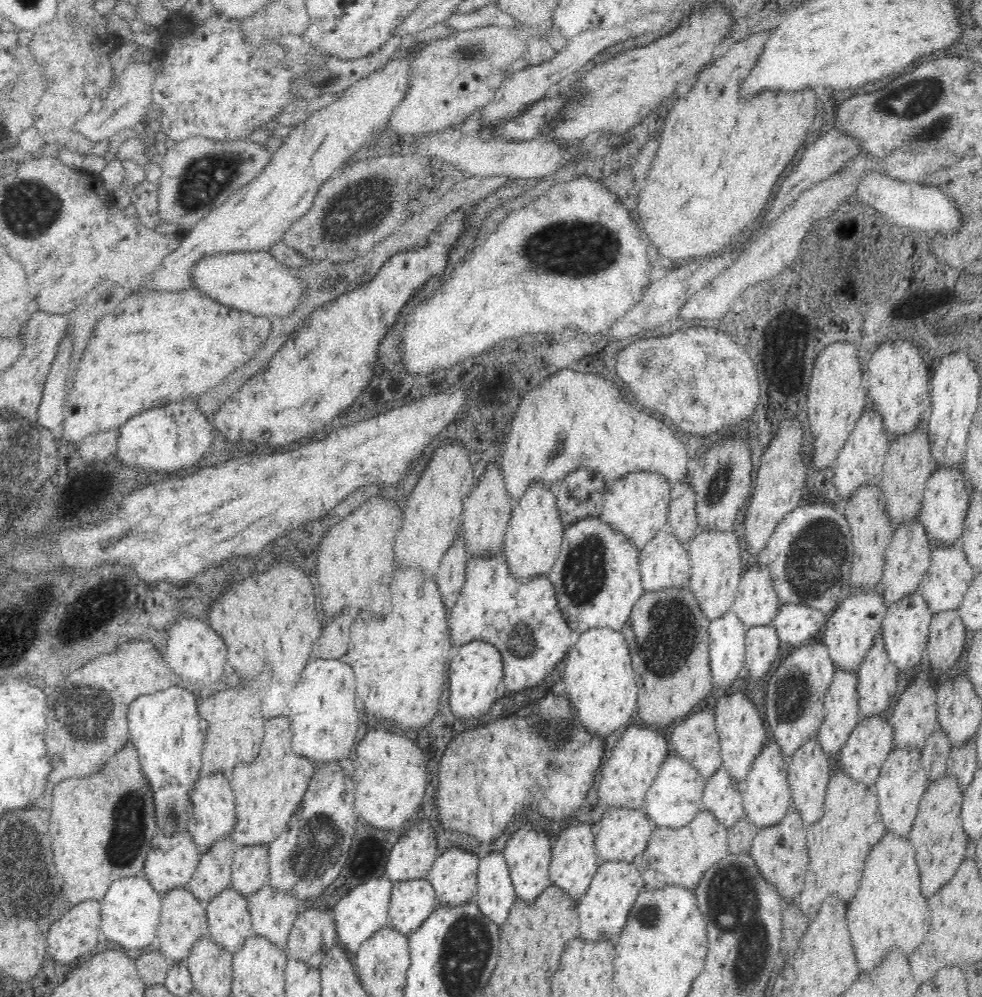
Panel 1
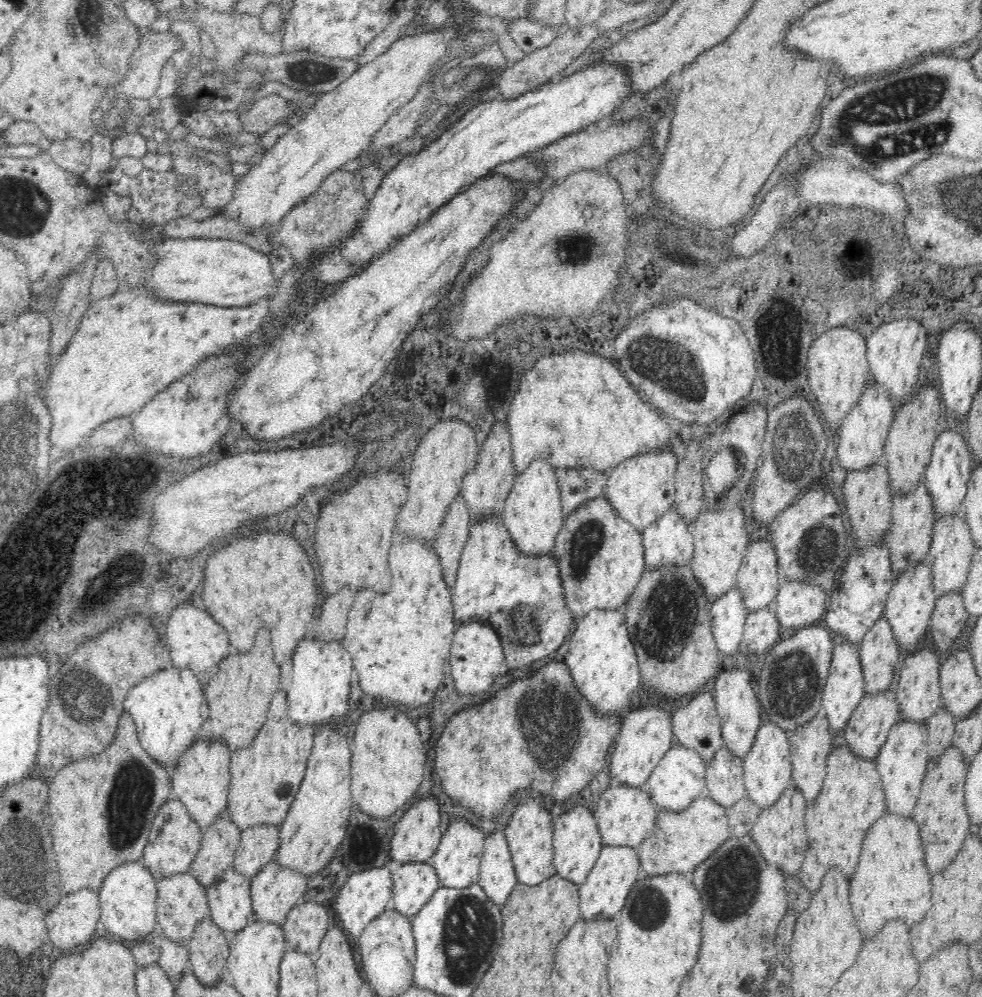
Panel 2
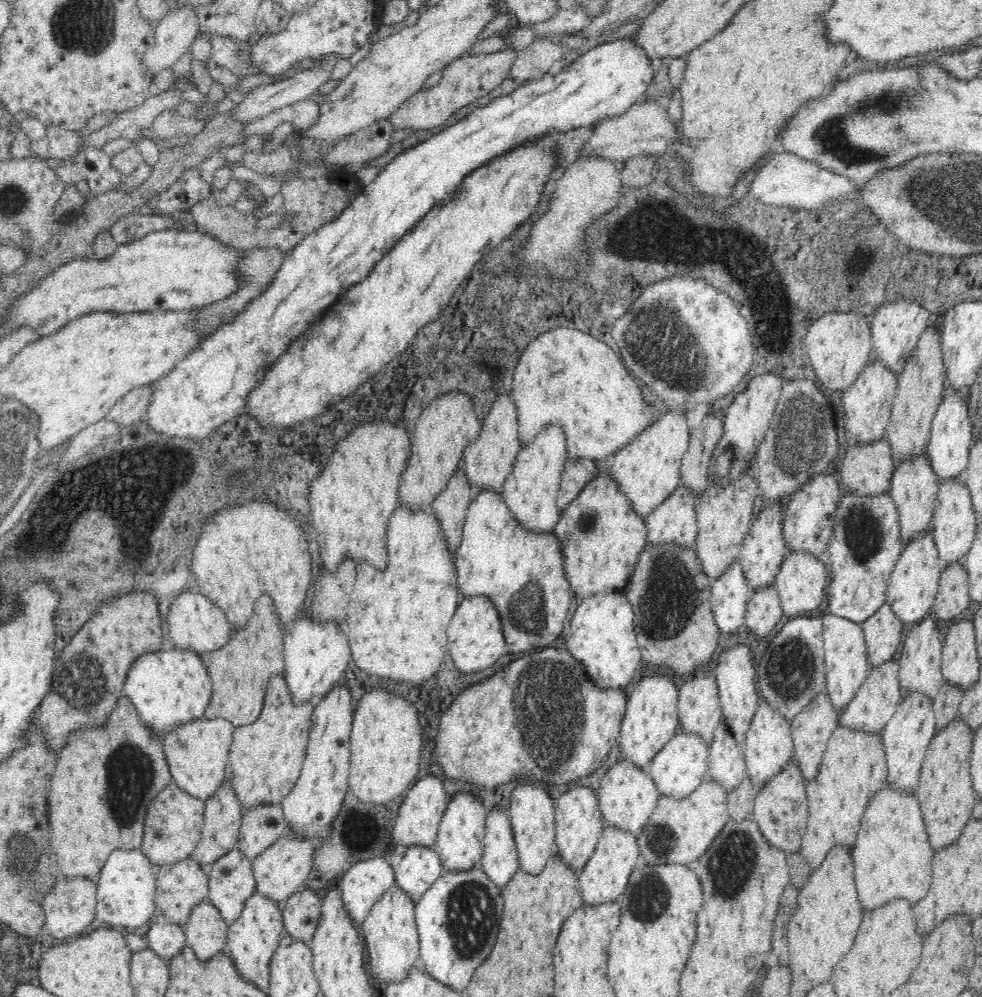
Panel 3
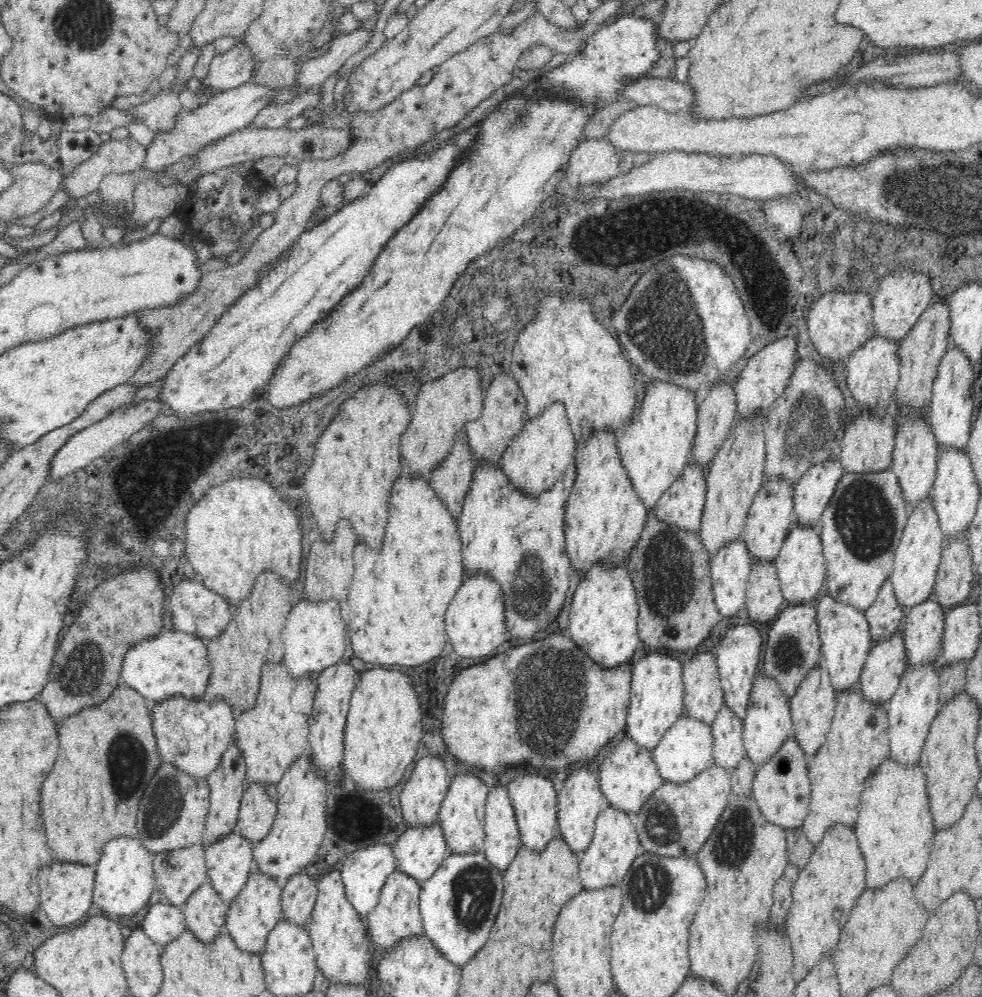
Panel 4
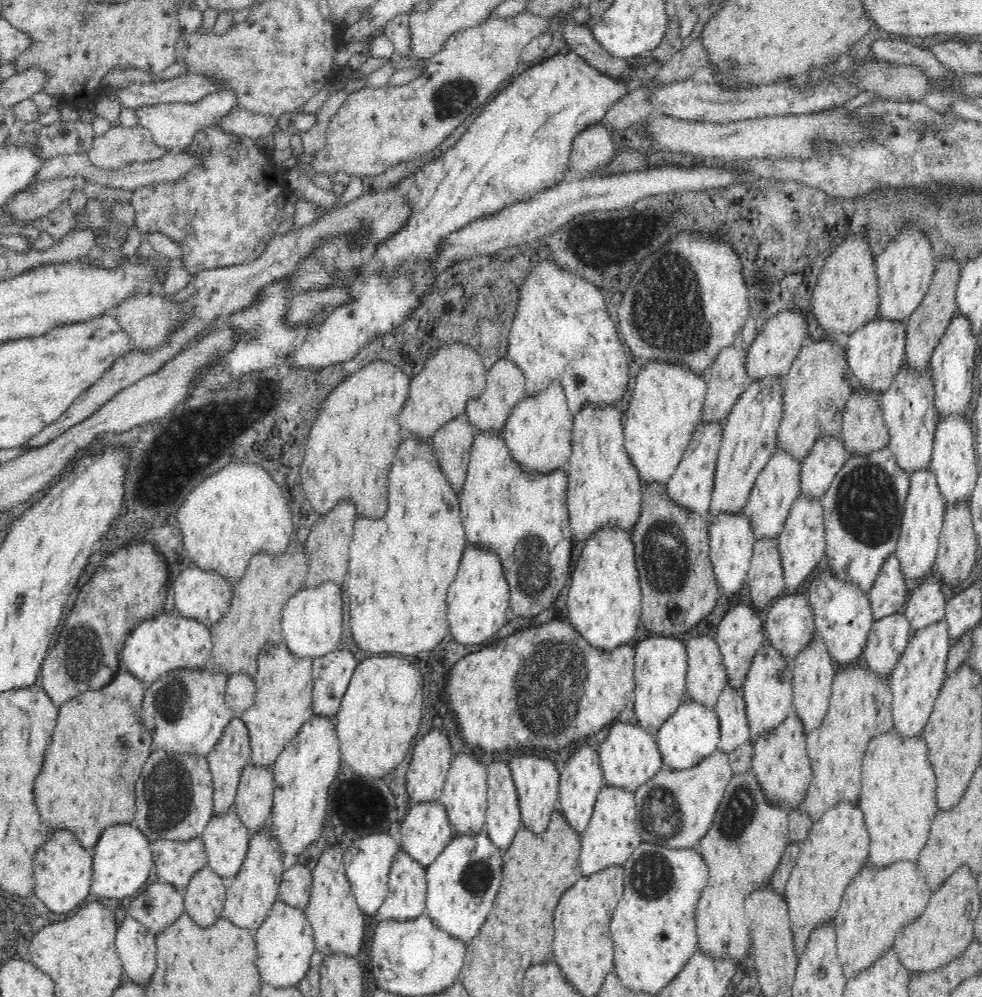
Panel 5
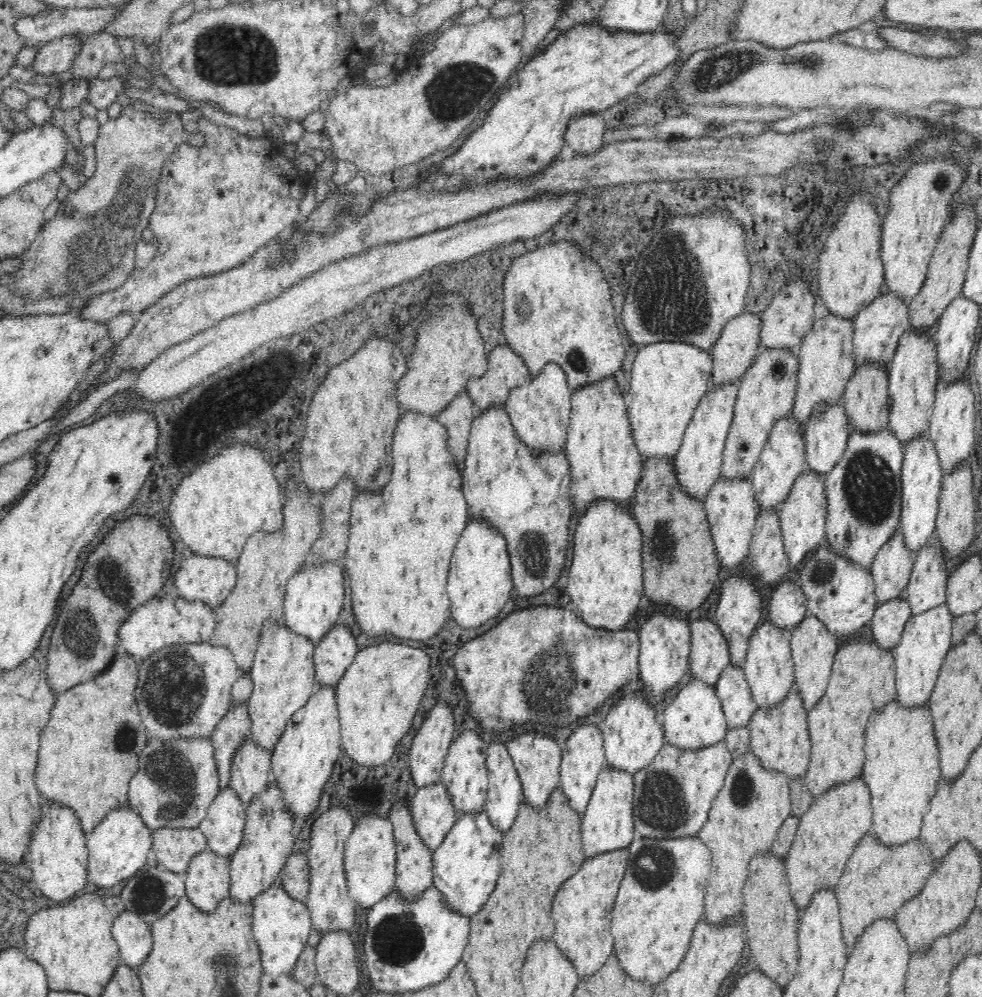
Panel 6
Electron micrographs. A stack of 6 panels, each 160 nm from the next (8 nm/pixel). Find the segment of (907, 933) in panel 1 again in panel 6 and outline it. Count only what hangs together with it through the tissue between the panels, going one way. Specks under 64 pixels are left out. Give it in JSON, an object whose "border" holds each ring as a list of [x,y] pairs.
{"border":[[[890,702],[884,712],[872,714],[867,722],[864,780],[872,794],[872,836],[886,846],[900,846],[920,836],[922,816],[936,794],[940,766],[930,714],[929,705],[918,710],[906,710],[898,702]]]}

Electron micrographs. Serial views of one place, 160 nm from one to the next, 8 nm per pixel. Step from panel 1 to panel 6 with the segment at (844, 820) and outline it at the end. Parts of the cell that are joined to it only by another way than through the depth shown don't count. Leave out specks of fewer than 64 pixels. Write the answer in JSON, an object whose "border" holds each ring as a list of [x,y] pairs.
{"border":[[[840,640],[826,693],[814,710],[807,712],[811,752],[804,779],[814,798],[836,784],[860,778],[868,716],[886,706],[882,702],[896,698],[895,668],[893,652],[882,650],[875,642]]]}

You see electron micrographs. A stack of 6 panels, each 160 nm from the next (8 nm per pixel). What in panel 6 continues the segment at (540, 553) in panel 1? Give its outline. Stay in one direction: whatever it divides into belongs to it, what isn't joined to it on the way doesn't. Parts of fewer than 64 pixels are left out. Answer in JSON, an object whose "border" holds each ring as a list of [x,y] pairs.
{"border":[[[555,362],[544,364],[540,374],[510,390],[504,405],[517,437],[534,450],[563,452],[571,415],[571,388],[565,372]]]}

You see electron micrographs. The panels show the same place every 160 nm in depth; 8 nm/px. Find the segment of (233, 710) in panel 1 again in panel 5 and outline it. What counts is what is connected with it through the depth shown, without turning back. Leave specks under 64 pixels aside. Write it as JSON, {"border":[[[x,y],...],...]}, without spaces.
{"border":[[[296,537],[288,544],[284,554],[254,554],[244,570],[244,576],[233,587],[230,610],[210,628],[213,642],[210,670],[224,672],[226,676],[244,672],[256,678],[256,658],[266,642],[280,642],[280,614],[292,594],[303,586],[309,569],[304,545]]]}

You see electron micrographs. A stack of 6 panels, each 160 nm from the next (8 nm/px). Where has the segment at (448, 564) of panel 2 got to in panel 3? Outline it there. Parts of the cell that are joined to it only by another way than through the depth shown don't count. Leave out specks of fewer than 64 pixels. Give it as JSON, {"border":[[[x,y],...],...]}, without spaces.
{"border":[[[462,466],[452,474],[440,494],[436,494],[430,509],[435,513],[443,530],[448,548],[454,555],[460,546],[467,508],[474,491]]]}

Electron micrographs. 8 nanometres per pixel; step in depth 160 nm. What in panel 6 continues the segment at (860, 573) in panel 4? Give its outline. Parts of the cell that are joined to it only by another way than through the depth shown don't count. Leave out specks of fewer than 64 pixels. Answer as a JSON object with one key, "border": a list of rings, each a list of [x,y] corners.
{"border":[[[889,427],[876,432],[854,430],[838,464],[823,475],[827,496],[825,543],[849,562],[870,569],[876,553],[898,528],[902,458],[903,444]]]}

